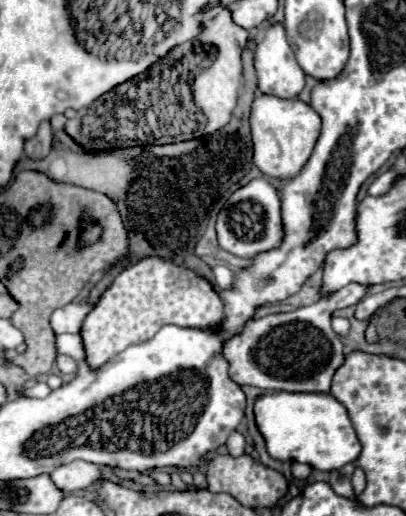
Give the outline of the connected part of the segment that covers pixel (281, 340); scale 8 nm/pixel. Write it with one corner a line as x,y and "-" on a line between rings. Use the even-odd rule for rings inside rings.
352,282
340,288
330,300
320,300
312,306
298,308
294,312
270,314
264,318
252,318
244,324
244,330
224,340
222,356
228,362
228,374
236,384
250,384
262,390
286,390
286,392
328,392
336,368
344,362
342,342
332,332
330,314
336,308
358,304
370,286

